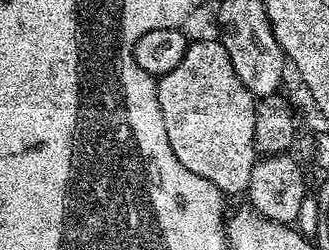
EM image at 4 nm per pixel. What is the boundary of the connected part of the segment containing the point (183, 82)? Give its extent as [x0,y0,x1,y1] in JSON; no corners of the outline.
[159,38,258,195]

